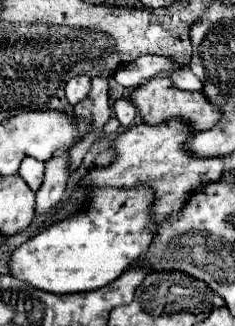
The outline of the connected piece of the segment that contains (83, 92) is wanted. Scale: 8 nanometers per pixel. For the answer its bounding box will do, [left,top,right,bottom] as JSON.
[66,75,92,105]

